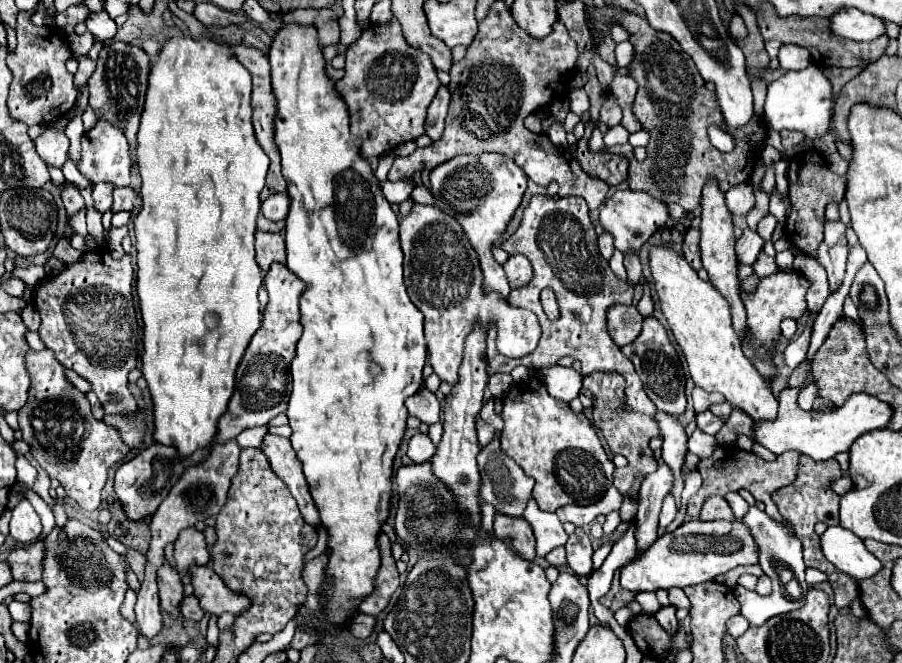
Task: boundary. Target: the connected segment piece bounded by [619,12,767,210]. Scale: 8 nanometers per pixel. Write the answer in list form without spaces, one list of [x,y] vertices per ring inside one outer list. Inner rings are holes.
[[[621,14],[621,26],[629,32],[629,42],[635,48],[633,60],[627,66],[629,76],[635,78],[639,90],[633,102],[633,114],[641,122],[643,130],[651,134],[647,144],[647,158],[643,162],[631,160],[629,164],[629,188],[653,194],[661,202],[675,202],[685,210],[695,210],[699,206],[701,188],[709,176],[721,180],[723,186],[735,186],[747,182],[751,172],[761,158],[765,146],[767,124],[753,116],[753,122],[747,126],[747,132],[735,136],[733,152],[715,156],[715,146],[709,142],[709,126],[721,126],[721,110],[715,102],[713,92],[701,92],[701,82],[695,86],[693,60],[671,34],[653,30],[645,16]],[[681,158],[687,160],[681,174]]]

